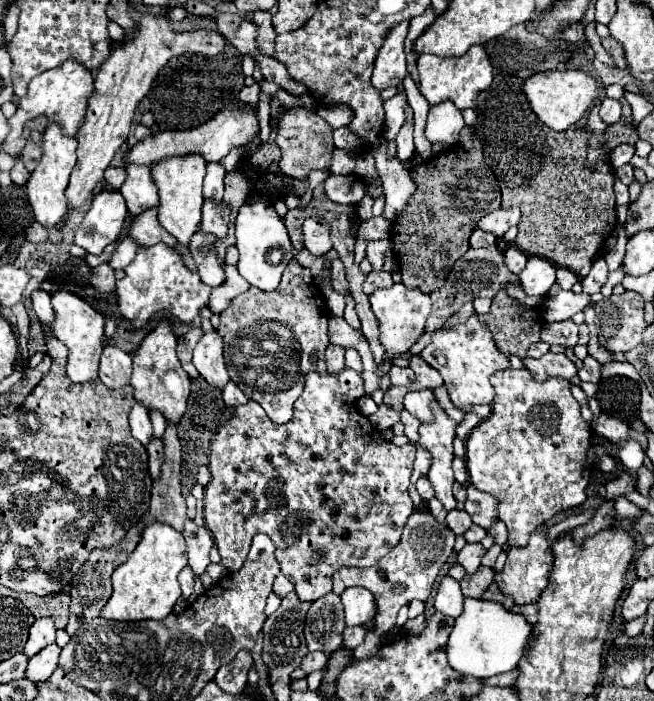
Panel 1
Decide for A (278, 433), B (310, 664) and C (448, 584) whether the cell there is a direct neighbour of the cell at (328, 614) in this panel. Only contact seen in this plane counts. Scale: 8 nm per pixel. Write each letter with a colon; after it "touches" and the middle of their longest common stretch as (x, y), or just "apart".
A: touches (321, 596)
B: touches (319, 651)
C: apart

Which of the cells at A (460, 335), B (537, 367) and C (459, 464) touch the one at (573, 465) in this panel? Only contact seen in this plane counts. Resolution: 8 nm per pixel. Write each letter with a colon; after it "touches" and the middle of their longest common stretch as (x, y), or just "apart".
A: touches (492, 384)
B: touches (548, 378)
C: touches (467, 469)

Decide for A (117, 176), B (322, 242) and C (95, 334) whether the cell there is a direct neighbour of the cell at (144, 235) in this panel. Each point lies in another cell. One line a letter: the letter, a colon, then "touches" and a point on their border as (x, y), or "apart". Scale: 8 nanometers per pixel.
A: apart
B: apart
C: apart

